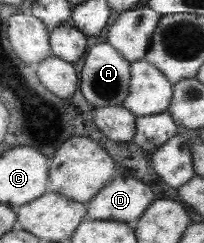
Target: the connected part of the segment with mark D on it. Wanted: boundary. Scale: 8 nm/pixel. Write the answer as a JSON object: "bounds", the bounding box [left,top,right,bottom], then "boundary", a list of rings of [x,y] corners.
{"bounds":[86,177,154,224],"boundary":[[[114,177],[86,202],[86,221],[133,224],[154,200],[152,190],[132,177]]]}

